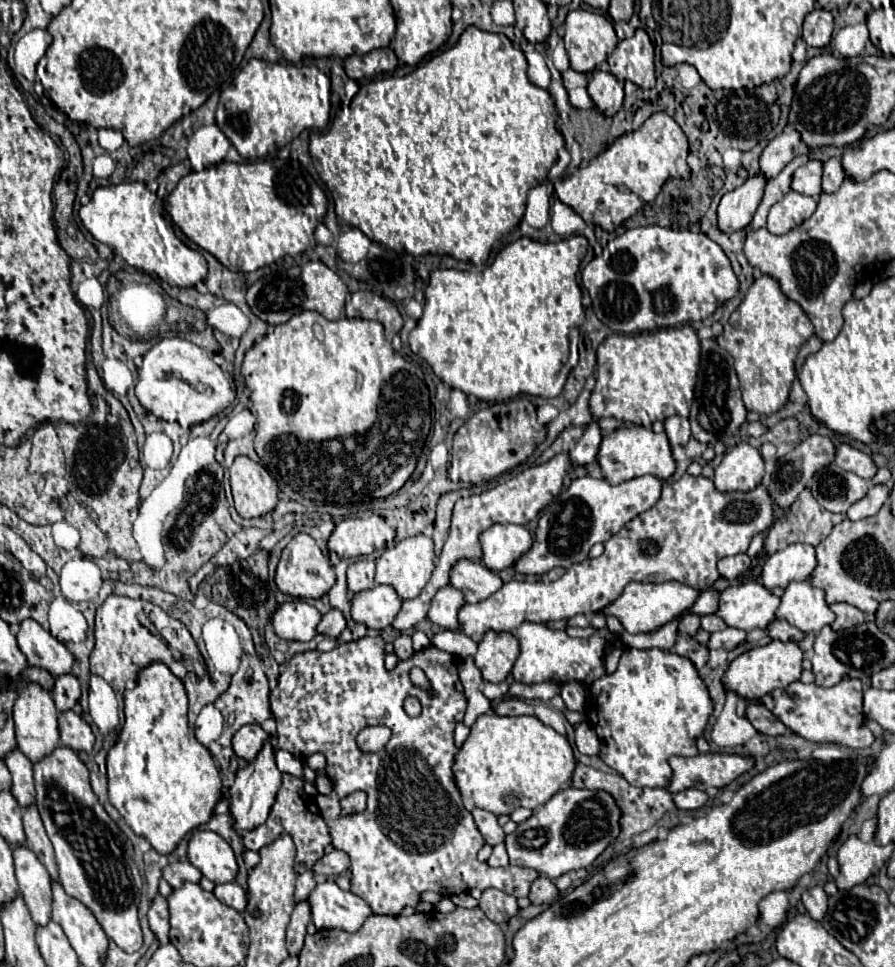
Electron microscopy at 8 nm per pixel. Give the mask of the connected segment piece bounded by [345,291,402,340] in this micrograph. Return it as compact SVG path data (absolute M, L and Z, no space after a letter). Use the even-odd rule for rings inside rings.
M358 291L352 294L345 304L345 311L348 318L378 320L384 326L388 340L392 340L402 328L402 316L396 304L392 300L372 294L371 291Z

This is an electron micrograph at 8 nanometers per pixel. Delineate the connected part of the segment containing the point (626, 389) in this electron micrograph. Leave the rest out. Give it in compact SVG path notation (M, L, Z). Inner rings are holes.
M692 326L660 328L642 334L612 334L598 346L596 388L590 396L592 422L584 430L576 448L570 452L572 464L588 464L598 454L600 418L616 418L651 428L657 420L674 414L688 416L694 398L694 384L700 364L700 342Z

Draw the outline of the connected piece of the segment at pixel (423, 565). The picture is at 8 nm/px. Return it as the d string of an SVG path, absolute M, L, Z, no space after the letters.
M418 534L402 540L376 560L376 582L392 586L402 600L408 600L416 598L424 590L432 570L434 570L434 544L424 534Z

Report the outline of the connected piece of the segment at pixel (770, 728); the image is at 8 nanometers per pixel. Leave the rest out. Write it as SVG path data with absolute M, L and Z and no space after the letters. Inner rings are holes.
M752 702L746 708L746 718L750 720L750 724L756 728L756 732L760 734L768 734L768 736L778 736L786 732L786 726L774 718L774 714L770 710L766 710L762 704Z

